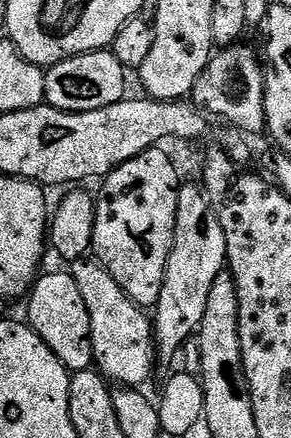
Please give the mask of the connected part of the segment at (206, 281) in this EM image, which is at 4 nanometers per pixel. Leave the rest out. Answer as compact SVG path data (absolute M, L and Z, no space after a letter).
M183 184L178 190L178 206L176 207L176 231L172 251L168 255L168 267L164 271L164 287L160 287L160 299L152 306L152 328L156 357L159 362L170 361L178 353L178 348L186 340L193 338L204 319L204 311L208 308L208 295L212 292L212 283L216 283L216 275L227 268L226 236L224 227L220 227L220 219L214 213L209 196L201 184Z

